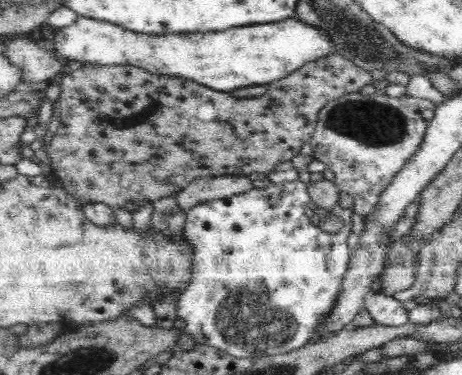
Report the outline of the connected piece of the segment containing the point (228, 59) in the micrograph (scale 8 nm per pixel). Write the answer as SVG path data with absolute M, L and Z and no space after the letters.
M80 16L73 23L60 29L65 38L55 38L55 50L67 62L95 62L103 66L131 64L152 74L185 78L227 93L229 90L271 83L305 63L337 53L337 47L323 31L305 25L294 17L261 25L187 34L133 33L111 22L85 16Z

